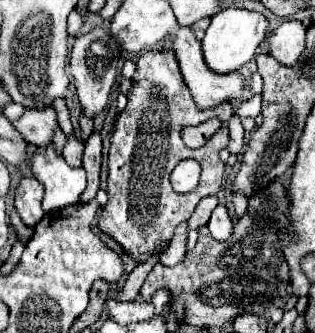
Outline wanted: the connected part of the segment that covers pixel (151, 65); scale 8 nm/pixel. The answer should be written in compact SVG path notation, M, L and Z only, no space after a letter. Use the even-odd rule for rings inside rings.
M172 50L144 52L138 60L138 70L132 80L132 90L128 94L126 108L118 114L112 130L112 146L108 154L108 204L100 212L98 228L114 238L124 252L136 262L146 262L158 248L164 248L180 222L186 222L198 200L210 194L218 194L224 178L224 164L218 152L228 146L228 126L224 124L214 136L198 150L188 148L180 132L186 126L198 126L210 118L220 118L228 122L234 114L230 103L218 108L200 110L188 86L182 80L178 62ZM192 158L202 166L198 186L188 194L178 194L170 186L170 172L180 160Z

